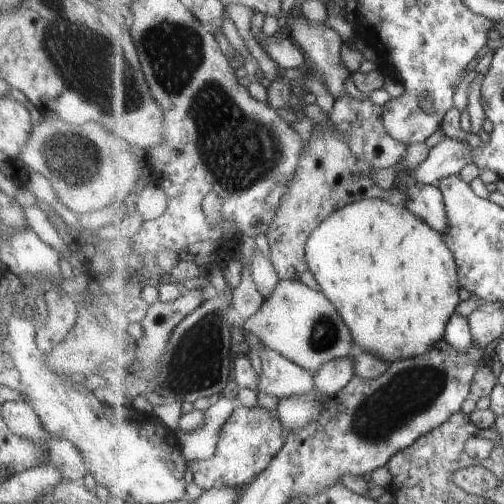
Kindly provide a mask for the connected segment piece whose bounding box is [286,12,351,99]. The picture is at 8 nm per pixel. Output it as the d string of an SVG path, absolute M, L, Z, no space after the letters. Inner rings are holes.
M291 12L287 14L286 29L288 36L295 38L306 54L309 55L313 65L312 72L319 76L323 83L328 85L329 91L335 98L348 96L346 92L346 80L348 80L351 72L344 66L344 60L342 60L342 48L344 48L344 44L348 44L342 38L342 34L338 30L334 30L334 28L329 28L328 26L317 26L306 16L295 18L291 15Z

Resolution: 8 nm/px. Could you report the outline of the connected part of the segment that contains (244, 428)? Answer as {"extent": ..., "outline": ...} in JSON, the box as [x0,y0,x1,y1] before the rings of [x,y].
{"extent":[190,405,286,491],"outline":[[[240,405],[223,430],[217,453],[211,459],[190,462],[190,470],[195,483],[204,491],[226,487],[241,487],[247,491],[255,478],[271,468],[271,462],[286,445],[286,426],[276,412],[260,406],[249,410]]]}

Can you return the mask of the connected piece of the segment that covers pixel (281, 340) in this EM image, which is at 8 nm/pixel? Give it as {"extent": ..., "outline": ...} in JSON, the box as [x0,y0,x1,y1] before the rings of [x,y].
{"extent":[242,281,357,374],"outline":[[[281,281],[275,288],[274,294],[264,300],[261,309],[242,325],[248,331],[255,333],[266,346],[281,352],[314,374],[333,360],[352,356],[357,348],[351,328],[339,313],[332,299],[328,298],[324,291],[316,292],[301,281]]]}

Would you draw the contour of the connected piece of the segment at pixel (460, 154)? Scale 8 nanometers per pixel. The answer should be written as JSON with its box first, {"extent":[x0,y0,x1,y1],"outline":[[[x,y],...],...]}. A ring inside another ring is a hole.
{"extent":[413,136,475,186],"outline":[[[441,136],[435,140],[429,157],[413,170],[413,177],[419,183],[439,186],[443,178],[459,173],[472,162],[475,162],[475,150],[470,142]]]}

